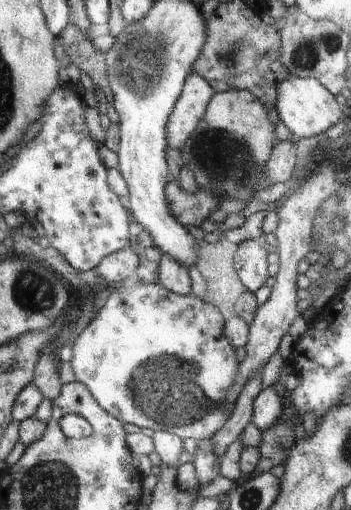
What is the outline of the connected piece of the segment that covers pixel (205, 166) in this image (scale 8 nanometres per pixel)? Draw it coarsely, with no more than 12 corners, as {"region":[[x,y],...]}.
{"region":[[250,91],[215,92],[180,149],[199,190],[261,191],[277,141]]}

